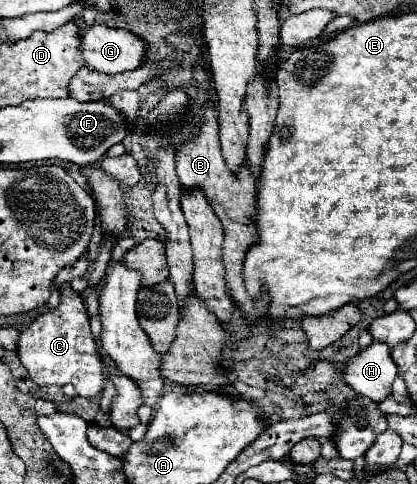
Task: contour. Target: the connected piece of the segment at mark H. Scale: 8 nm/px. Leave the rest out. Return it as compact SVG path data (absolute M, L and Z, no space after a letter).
M372 343L348 361L344 379L358 395L380 403L392 395L396 375L398 369L388 347L384 343Z

